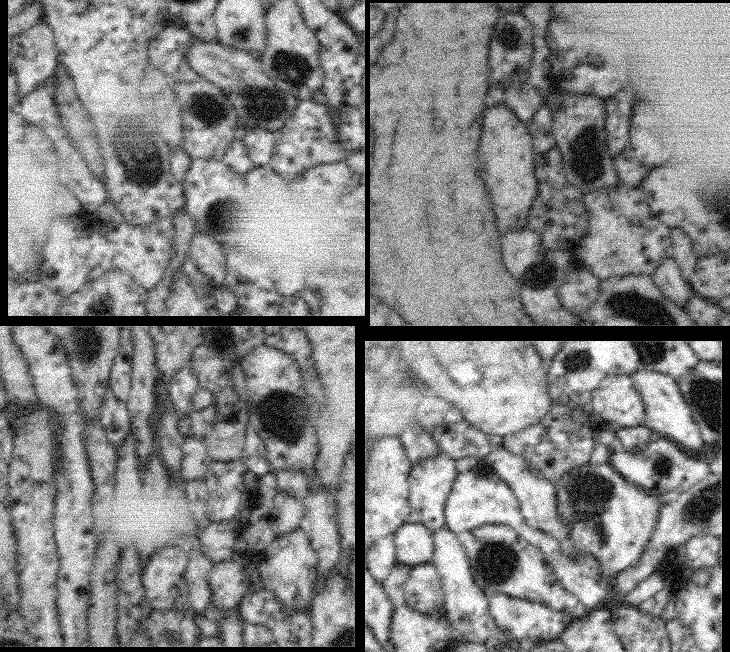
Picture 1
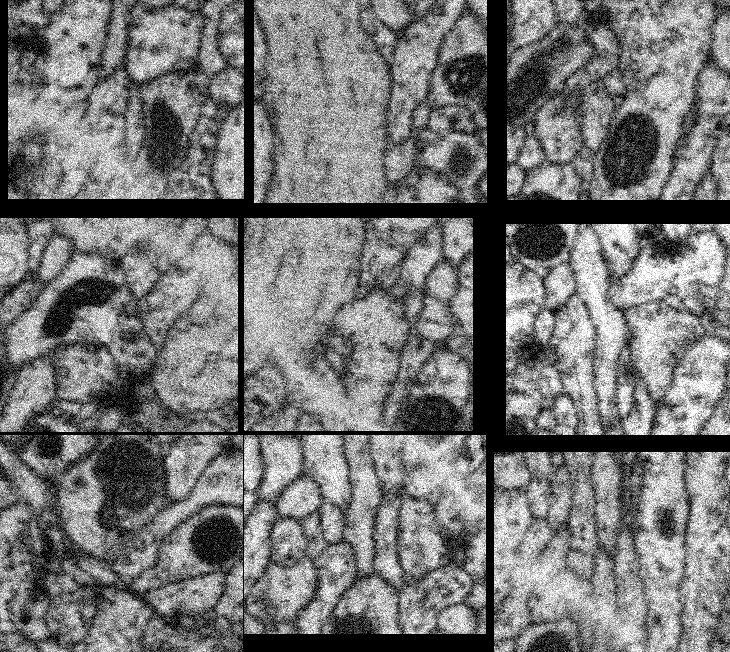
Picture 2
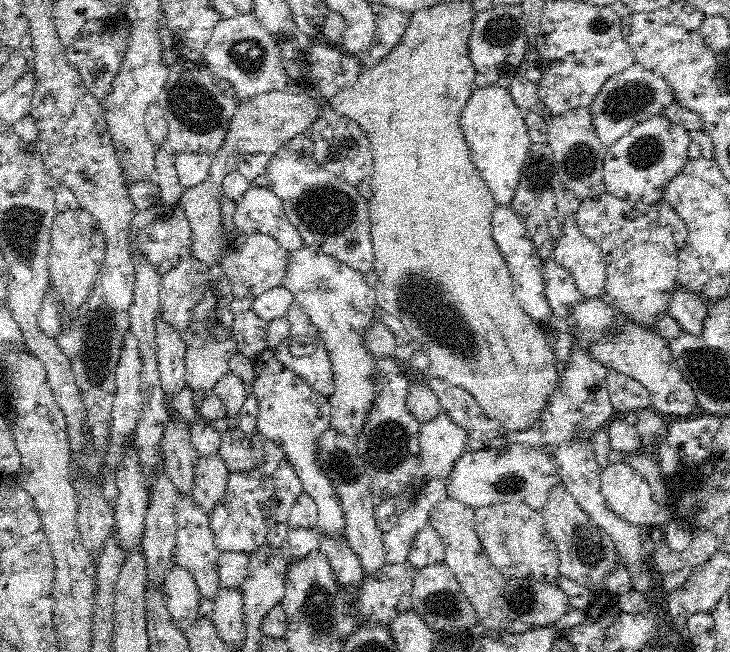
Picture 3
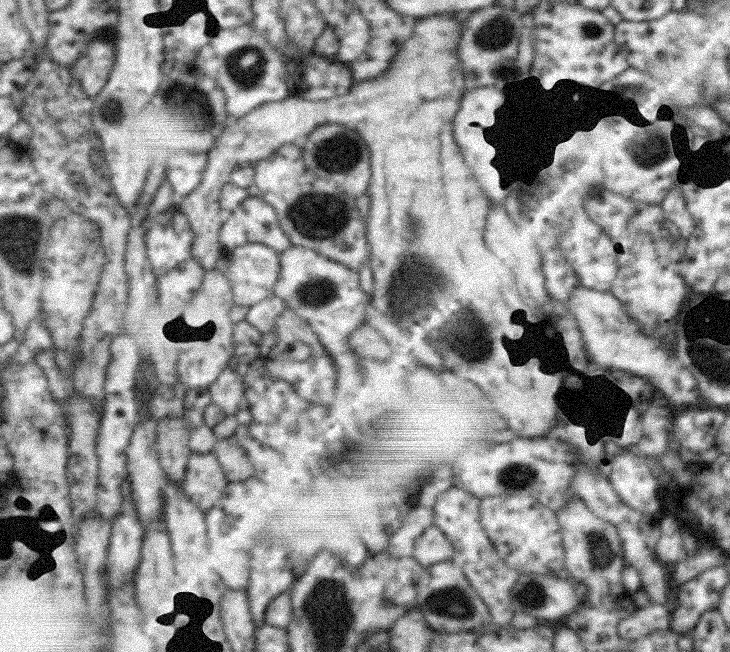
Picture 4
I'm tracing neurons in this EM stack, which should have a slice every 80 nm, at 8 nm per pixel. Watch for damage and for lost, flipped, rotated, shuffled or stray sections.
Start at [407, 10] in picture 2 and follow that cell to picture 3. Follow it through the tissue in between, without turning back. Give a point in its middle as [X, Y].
[360, 18]

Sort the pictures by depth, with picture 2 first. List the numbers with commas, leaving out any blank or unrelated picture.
2, 1, 3, 4

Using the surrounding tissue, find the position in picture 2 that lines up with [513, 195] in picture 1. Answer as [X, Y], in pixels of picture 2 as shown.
[238, 181]

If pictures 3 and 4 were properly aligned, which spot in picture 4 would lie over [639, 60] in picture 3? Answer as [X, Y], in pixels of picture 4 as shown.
[635, 66]

